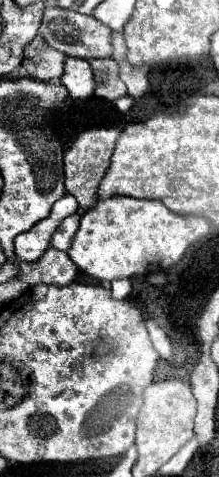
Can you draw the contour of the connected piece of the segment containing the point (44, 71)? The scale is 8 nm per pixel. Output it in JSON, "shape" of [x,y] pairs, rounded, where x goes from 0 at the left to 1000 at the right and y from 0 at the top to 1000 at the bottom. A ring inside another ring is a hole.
{"shape":[[[174,73],[119,94],[100,136],[146,166],[265,174],[292,153],[301,115],[283,115],[256,103],[237,103],[228,94],[210,94],[210,86]]]}

